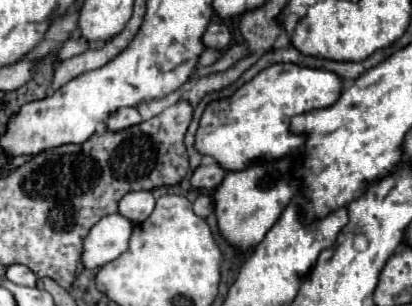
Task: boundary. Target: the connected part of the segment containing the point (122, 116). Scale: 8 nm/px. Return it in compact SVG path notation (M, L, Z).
M121 108L107 120L107 128L111 132L121 132L121 130L125 130L129 126L135 126L135 124L141 124L141 122L143 120L141 120L141 116L135 108Z

